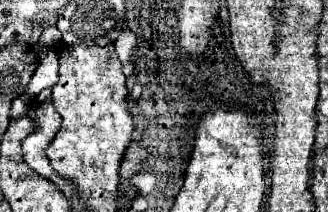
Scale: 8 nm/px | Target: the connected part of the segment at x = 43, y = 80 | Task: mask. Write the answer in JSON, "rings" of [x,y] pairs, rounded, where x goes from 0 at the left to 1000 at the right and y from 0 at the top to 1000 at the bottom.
{"rings":[[[146,231],[146,241],[122,250],[116,316],[110,316],[79,429],[104,458],[128,420],[159,410],[171,382],[177,382],[177,241],[171,231]]]}

